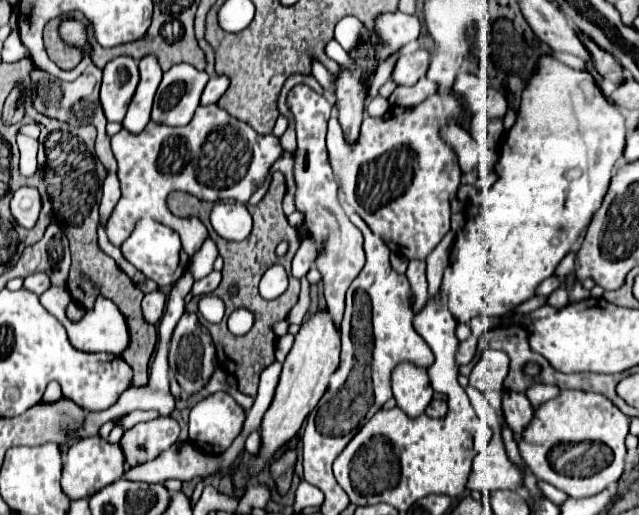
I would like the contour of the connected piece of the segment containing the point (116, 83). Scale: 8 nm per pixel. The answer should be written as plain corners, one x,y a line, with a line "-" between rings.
117,57
103,69
101,105
107,121
123,121
127,105
137,89
139,69
131,57

